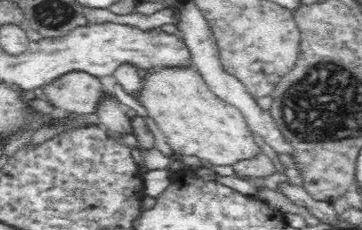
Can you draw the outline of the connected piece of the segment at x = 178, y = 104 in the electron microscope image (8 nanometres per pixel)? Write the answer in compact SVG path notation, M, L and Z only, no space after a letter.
M194 67L188 69L158 68L143 74L142 91L140 91L138 101L145 107L147 115L154 119L154 123L162 131L172 151L179 157L184 157L185 160L197 157L214 166L234 165L236 161L248 161L263 153L241 111L237 107L228 105L214 94Z

